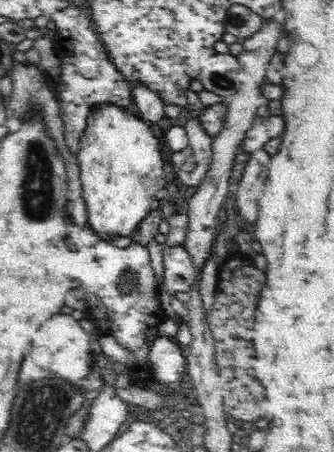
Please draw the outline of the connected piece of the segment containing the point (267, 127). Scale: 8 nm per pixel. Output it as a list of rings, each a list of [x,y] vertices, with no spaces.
[[[279,114],[256,116],[256,120],[252,122],[250,130],[242,140],[241,152],[251,154],[256,150],[262,150],[272,138],[280,138],[282,134],[284,134],[284,120]]]

